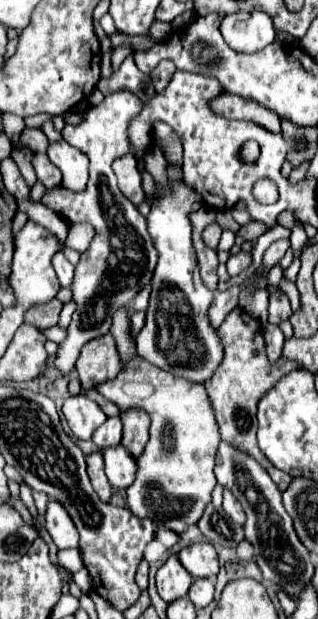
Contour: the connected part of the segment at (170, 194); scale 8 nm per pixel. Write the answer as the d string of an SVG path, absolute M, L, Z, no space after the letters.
M174 171L168 173L170 189L160 193L160 199L152 205L148 215L148 231L158 251L158 265L152 277L146 325L136 337L136 347L152 365L192 383L206 383L214 375L214 369L220 367L224 347L220 343L218 329L212 327L208 319L214 291L210 291L200 279L200 267L192 247L192 227L188 221L188 213L200 209L202 201L192 193L192 189L184 183L176 183L174 179L182 179L182 175Z

